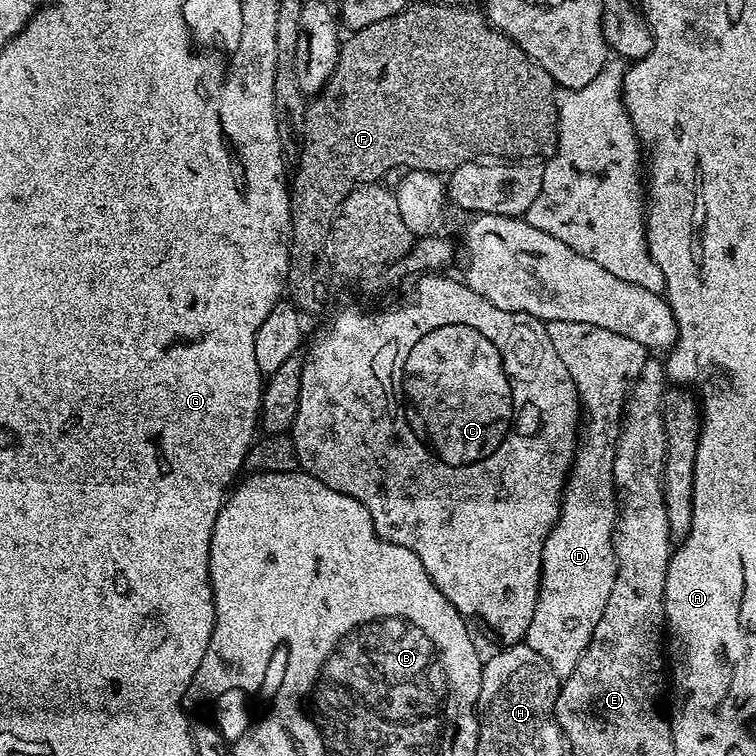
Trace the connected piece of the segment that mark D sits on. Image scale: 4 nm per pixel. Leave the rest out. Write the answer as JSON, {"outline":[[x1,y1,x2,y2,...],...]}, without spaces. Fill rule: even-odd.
{"outline":[[550,321,546,327,550,342,554,342,554,350,558,350,558,358,562,358,562,362,566,362,566,370,570,370,581,405,586,407,582,416,582,439,564,486,560,516,542,550,540,593,534,606,534,618,530,618,526,642,542,654,542,658,546,658,556,673,565,677,578,666,584,647,594,634,594,626,598,626,598,618,602,618,610,590,614,590,618,493,612,467,616,439,620,437,625,421,624,406,632,386,650,356,633,339,598,326],[588,404,597,404,600,408,588,407]]}

